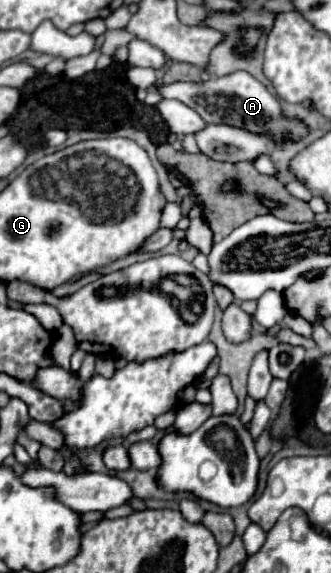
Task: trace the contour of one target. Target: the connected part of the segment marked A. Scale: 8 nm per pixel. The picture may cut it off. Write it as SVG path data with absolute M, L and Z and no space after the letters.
M244 71L216 77L216 79L210 79L204 83L162 85L160 93L166 99L178 99L184 105L192 107L206 123L232 125L232 127L246 129L256 135L266 135L272 145L280 145L284 139L296 143L296 141L302 141L310 133L310 127L302 119L284 117L280 99L276 95L272 95L260 81L256 81L252 75L248 75Z

